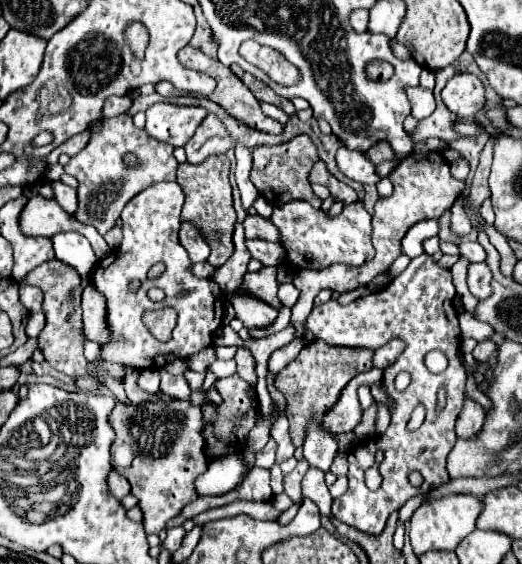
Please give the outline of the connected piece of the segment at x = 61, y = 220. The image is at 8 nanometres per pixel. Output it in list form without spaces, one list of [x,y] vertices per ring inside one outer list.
[[[34,195],[26,201],[18,223],[22,235],[26,237],[52,237],[54,233],[62,233],[62,231],[76,231],[90,241],[98,259],[110,253],[108,243],[92,225],[76,221],[54,199],[46,199],[42,195]]]

